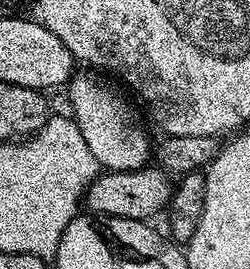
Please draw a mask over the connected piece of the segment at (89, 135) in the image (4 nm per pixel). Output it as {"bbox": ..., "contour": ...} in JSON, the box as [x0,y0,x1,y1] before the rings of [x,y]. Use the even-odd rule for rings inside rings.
{"bbox":[67,71,151,173],"contour":[[[85,71],[89,73],[74,72],[67,82],[67,94],[74,108],[73,120],[77,122],[79,131],[83,131],[83,140],[87,147],[91,147],[91,155],[95,155],[98,166],[102,170],[118,173],[119,171],[131,171],[132,169],[144,169],[151,161],[151,145],[149,149],[149,137],[145,134],[143,126],[137,122],[133,109],[121,98],[121,93],[113,85],[104,81],[106,78],[97,71]]]}

